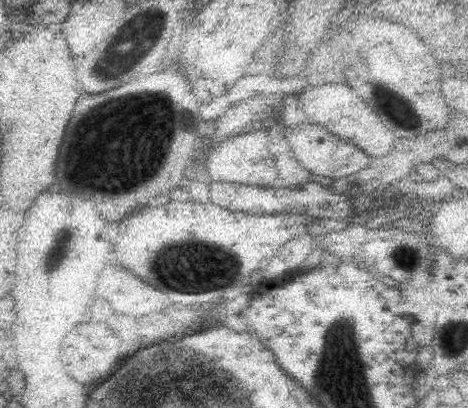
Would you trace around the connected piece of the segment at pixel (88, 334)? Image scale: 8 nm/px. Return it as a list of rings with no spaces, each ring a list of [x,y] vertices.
[[[78,326],[74,330],[70,330],[70,334],[66,336],[62,346],[62,360],[66,364],[66,368],[72,372],[72,378],[80,384],[84,384],[86,390],[88,386],[92,386],[90,390],[94,389],[98,382],[106,380],[118,360],[118,338],[114,336],[114,332],[108,326]]]

